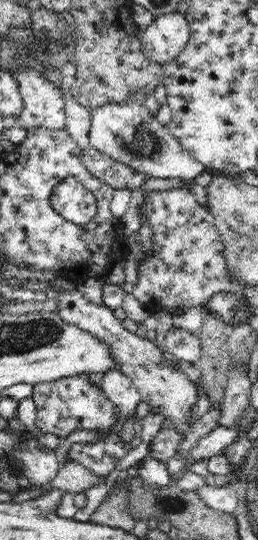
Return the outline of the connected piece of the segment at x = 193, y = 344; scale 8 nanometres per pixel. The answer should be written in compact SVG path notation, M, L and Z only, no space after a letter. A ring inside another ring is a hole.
M176 325L166 333L164 345L169 355L189 362L198 362L204 350L198 334Z

